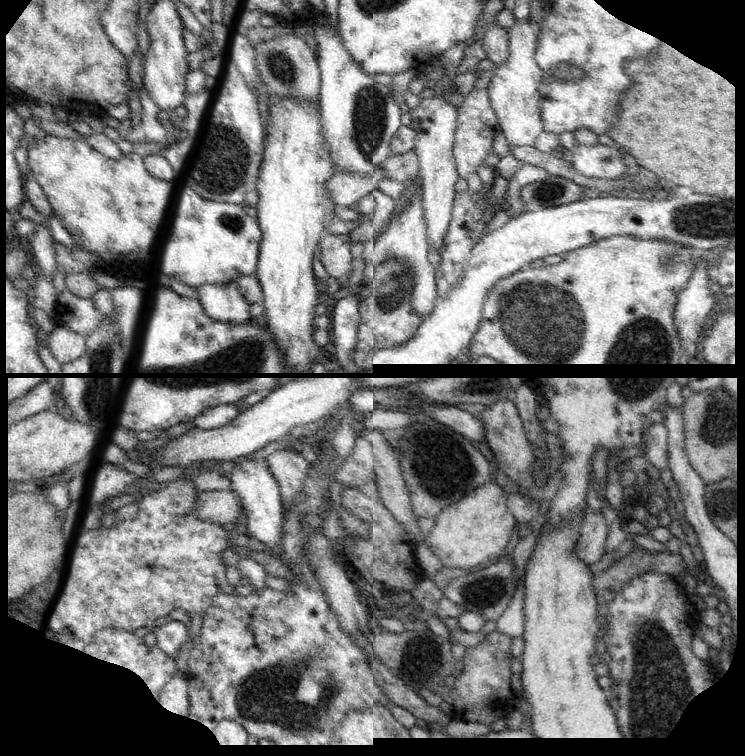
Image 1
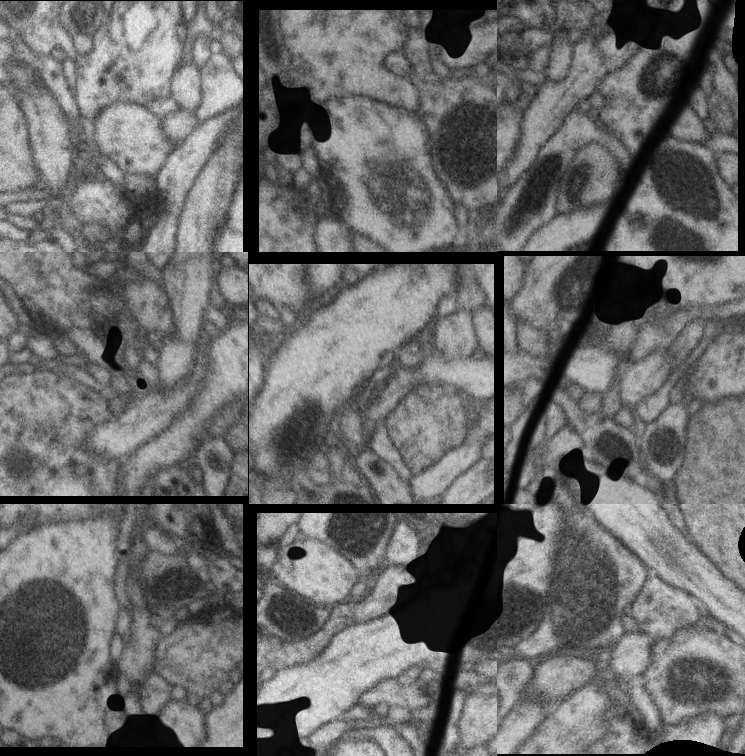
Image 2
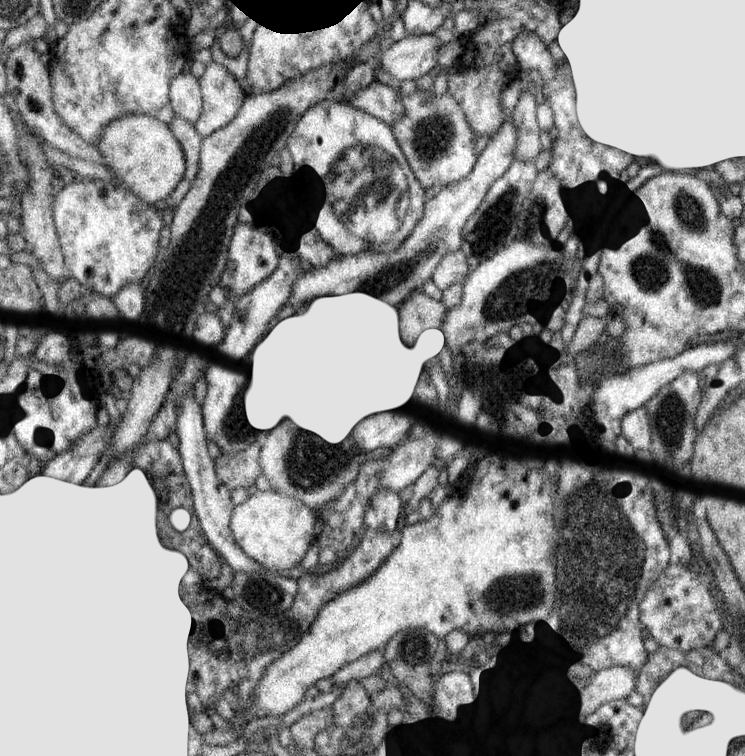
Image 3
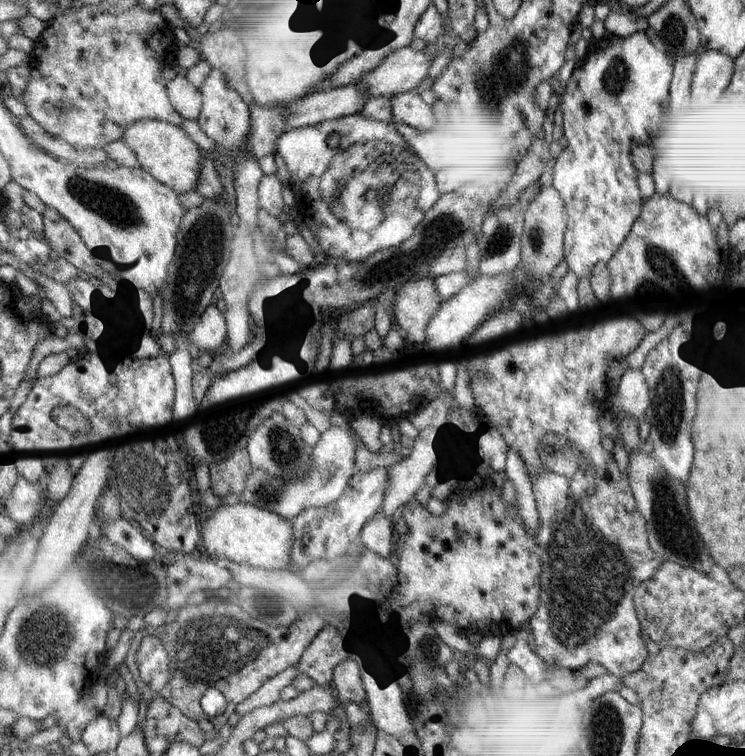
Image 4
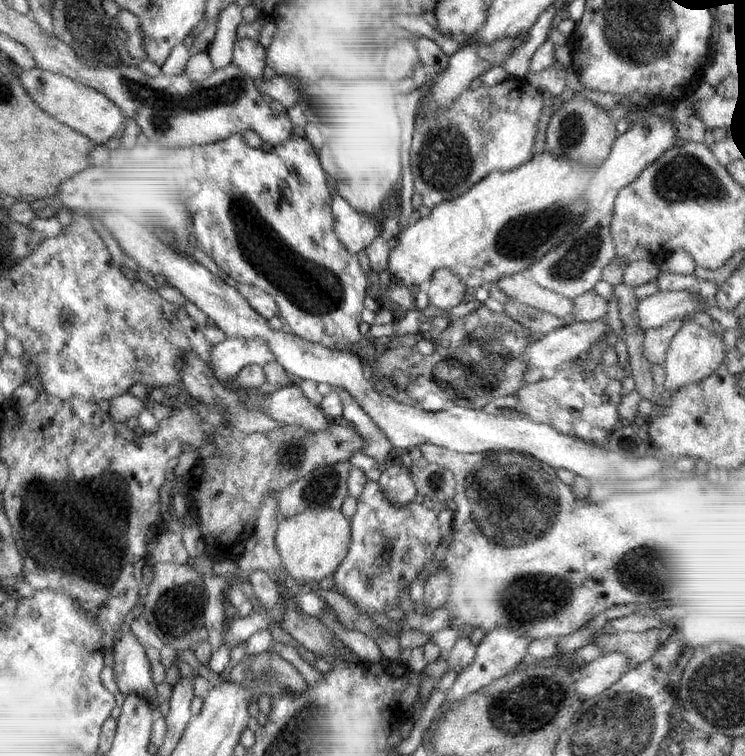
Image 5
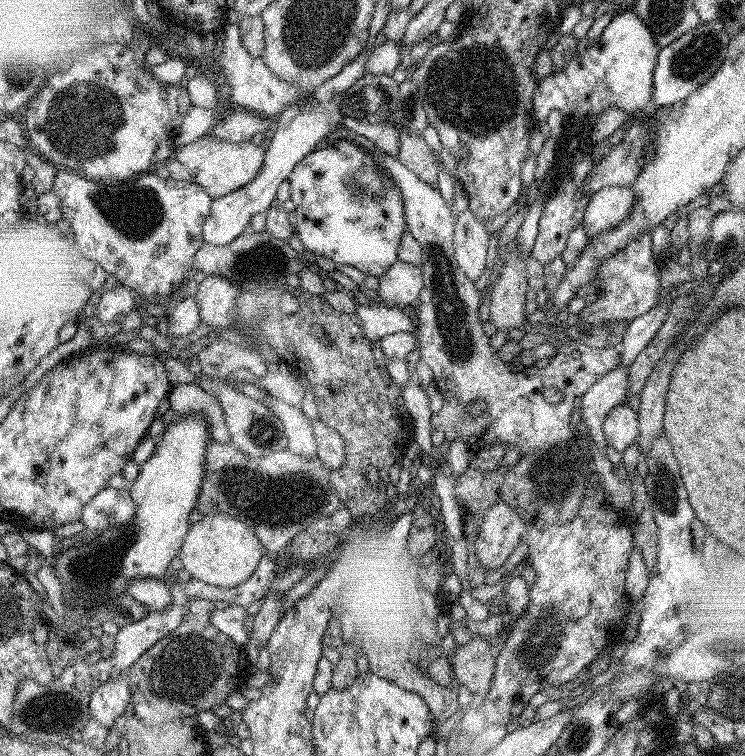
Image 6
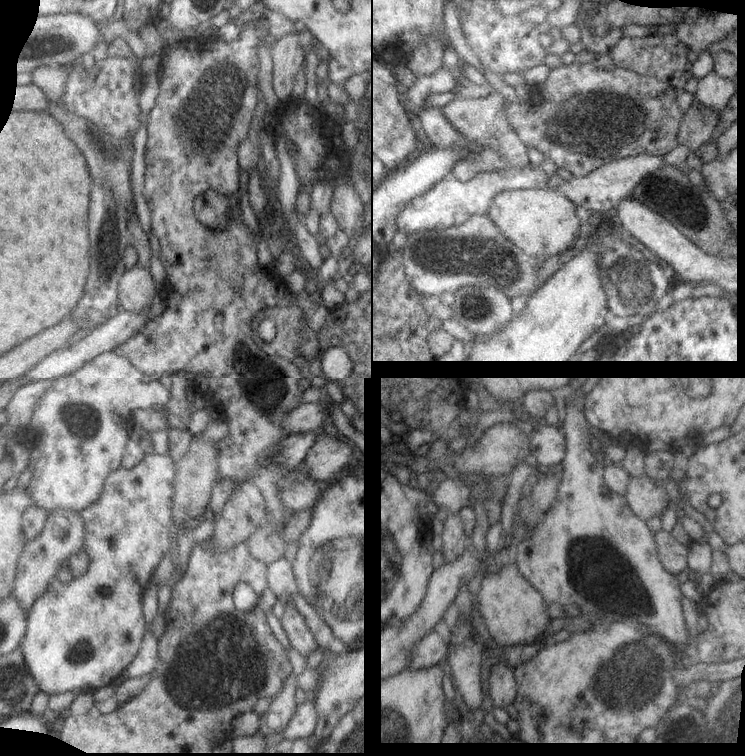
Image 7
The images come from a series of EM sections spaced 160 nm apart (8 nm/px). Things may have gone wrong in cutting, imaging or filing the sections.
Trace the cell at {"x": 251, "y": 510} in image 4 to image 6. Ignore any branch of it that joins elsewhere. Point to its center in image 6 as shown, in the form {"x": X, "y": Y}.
{"x": 220, "y": 550}

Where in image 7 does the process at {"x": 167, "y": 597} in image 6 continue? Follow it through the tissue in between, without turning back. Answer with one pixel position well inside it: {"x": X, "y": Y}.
{"x": 664, "y": 241}

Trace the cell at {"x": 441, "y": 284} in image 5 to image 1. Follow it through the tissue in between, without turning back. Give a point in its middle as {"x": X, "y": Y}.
{"x": 336, "y": 256}

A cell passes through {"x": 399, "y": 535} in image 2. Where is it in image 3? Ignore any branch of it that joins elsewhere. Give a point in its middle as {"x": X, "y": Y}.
{"x": 383, "y": 513}

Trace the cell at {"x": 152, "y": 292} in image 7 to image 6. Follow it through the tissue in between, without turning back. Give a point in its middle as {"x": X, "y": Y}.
{"x": 620, "y": 429}

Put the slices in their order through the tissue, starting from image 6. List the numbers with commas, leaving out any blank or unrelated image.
6, 7, 4, 3, 2, 1, 5

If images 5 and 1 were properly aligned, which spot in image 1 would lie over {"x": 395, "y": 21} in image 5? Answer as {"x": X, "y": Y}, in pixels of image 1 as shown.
{"x": 120, "y": 123}

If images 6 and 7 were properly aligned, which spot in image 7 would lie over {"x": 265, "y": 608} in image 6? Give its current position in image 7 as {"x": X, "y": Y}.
{"x": 511, "y": 155}

